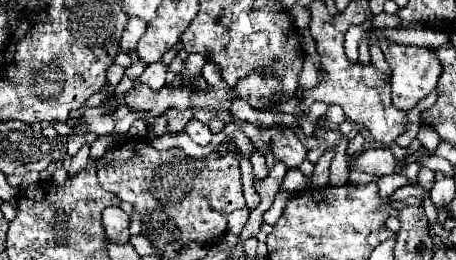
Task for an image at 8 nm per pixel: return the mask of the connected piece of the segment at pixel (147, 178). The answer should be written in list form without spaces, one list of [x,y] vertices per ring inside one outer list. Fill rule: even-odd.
[[[230,136],[222,144],[228,146],[222,156],[214,150],[206,158],[192,158],[180,148],[160,152],[144,140],[128,140],[98,160],[98,182],[106,192],[138,208],[140,216],[164,208],[182,230],[180,240],[184,244],[214,244],[226,234],[228,214],[246,208],[240,182],[242,150],[234,146]]]

